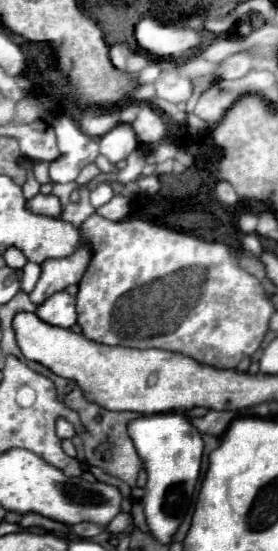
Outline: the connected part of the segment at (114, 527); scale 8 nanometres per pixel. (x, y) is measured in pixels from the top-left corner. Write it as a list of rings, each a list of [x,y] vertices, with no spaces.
[[[120,511],[110,523],[108,523],[108,531],[112,533],[112,535],[118,535],[118,533],[122,533],[128,525],[130,525],[130,521],[132,521],[132,517],[130,517],[130,513],[124,513],[124,511]]]

